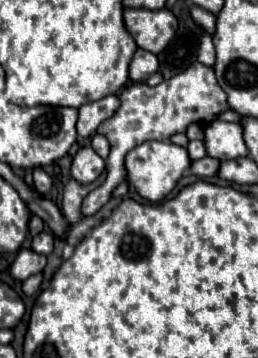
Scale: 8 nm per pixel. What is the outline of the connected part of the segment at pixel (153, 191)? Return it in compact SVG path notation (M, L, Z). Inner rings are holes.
M148 141L138 147L134 147L126 155L126 169L128 169L128 181L130 185L148 201L162 201L172 193L184 171L190 167L190 155L186 147L174 145L170 141Z

